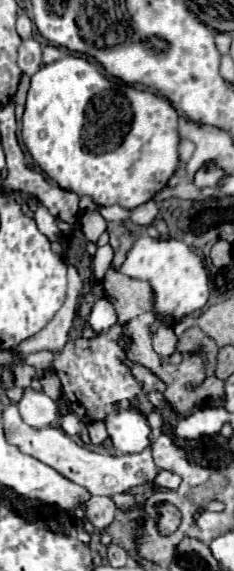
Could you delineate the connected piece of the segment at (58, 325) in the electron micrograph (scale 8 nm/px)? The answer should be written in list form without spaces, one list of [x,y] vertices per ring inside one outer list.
[[[68,265],[68,293],[66,293],[66,301],[64,301],[62,309],[38,335],[20,343],[16,347],[16,351],[22,355],[30,355],[30,353],[38,353],[38,351],[60,353],[60,349],[64,349],[64,345],[68,343],[68,335],[70,335],[70,327],[72,327],[72,321],[74,321],[74,315],[78,309],[80,293],[82,293],[82,279],[80,279],[76,267]]]

